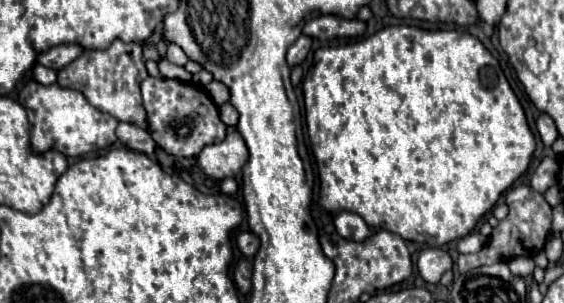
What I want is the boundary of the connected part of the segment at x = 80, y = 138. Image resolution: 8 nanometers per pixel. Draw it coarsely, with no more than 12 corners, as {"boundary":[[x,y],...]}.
{"boundary":[[29,78],[19,102],[35,152],[79,158],[117,142],[113,116]]}

